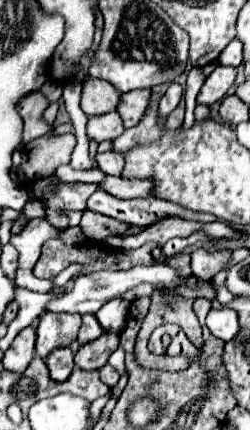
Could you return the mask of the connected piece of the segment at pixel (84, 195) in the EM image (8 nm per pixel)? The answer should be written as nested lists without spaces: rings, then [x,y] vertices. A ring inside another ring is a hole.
[[[60,183],[52,193],[44,193],[44,209],[46,221],[64,231],[68,227],[68,215],[58,213],[58,209],[66,211],[80,211],[84,209],[88,197],[98,189],[96,183]]]

